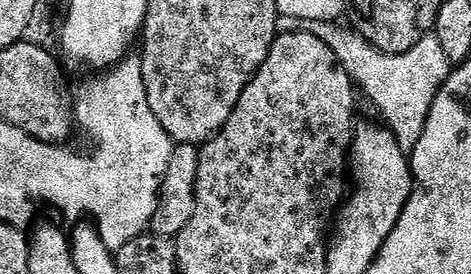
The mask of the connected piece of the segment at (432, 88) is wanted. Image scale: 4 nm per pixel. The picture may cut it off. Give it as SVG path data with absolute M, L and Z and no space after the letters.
M308 23L306 29L318 37L334 53L341 69L352 80L353 84L380 110L379 118L383 120L393 135L403 136L403 131L412 123L412 115L417 121L428 118L428 110L436 100L440 86L450 74L450 64L442 45L438 45L435 34L421 37L416 44L400 55L387 55L379 51L368 39L363 39L355 29L347 31L331 23Z

